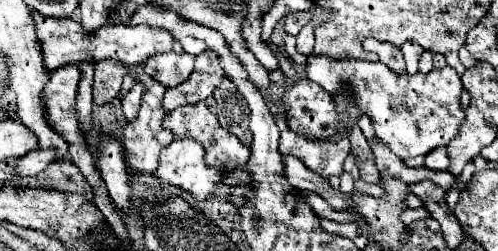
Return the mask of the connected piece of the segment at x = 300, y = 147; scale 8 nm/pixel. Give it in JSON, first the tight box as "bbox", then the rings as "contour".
{"bbox":[279,129,349,177],"contour":[[[283,129],[279,139],[279,153],[301,159],[307,169],[321,177],[339,177],[343,173],[343,161],[349,155],[349,139],[307,141],[291,129]]]}

